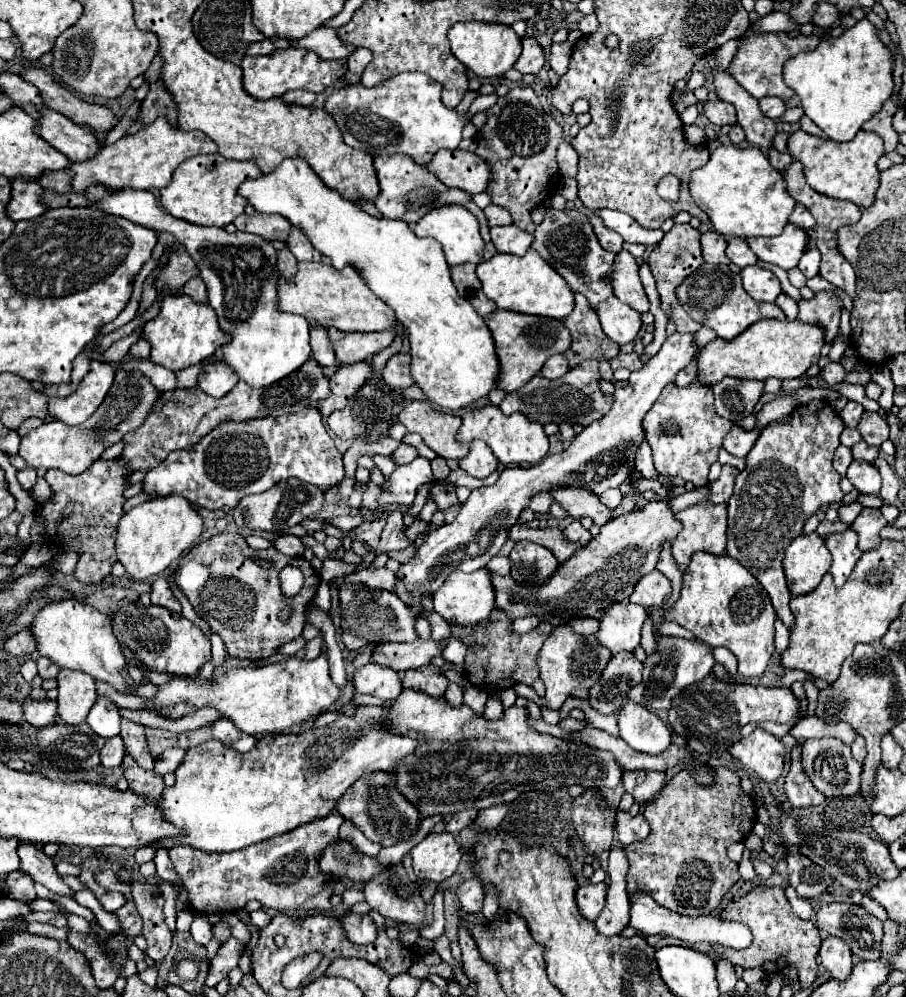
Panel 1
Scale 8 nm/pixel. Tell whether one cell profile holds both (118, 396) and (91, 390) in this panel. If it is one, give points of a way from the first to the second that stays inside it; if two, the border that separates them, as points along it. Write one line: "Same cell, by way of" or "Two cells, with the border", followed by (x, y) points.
Two cells, with the border (55, 420), (60, 420), (69, 426), (76, 426), (88, 420), (104, 402), (105, 396), (109, 393), (113, 385), (116, 369)

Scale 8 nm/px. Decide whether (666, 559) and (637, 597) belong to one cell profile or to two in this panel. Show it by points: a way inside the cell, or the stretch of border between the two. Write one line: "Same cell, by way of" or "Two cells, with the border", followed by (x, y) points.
Two cells, with the border (656, 570), (665, 574), (672, 584), (672, 594), (662, 606)

